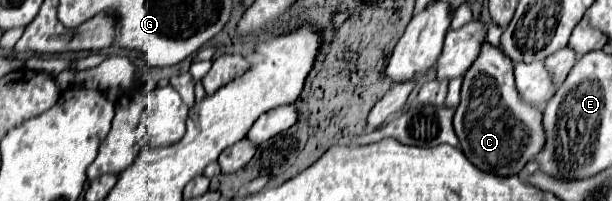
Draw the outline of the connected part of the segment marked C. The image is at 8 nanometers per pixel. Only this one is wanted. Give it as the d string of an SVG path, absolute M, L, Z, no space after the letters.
M484 41L478 59L462 81L460 105L454 115L460 149L478 169L496 175L518 175L524 163L542 149L542 111L518 97L512 67L512 61L498 47Z

